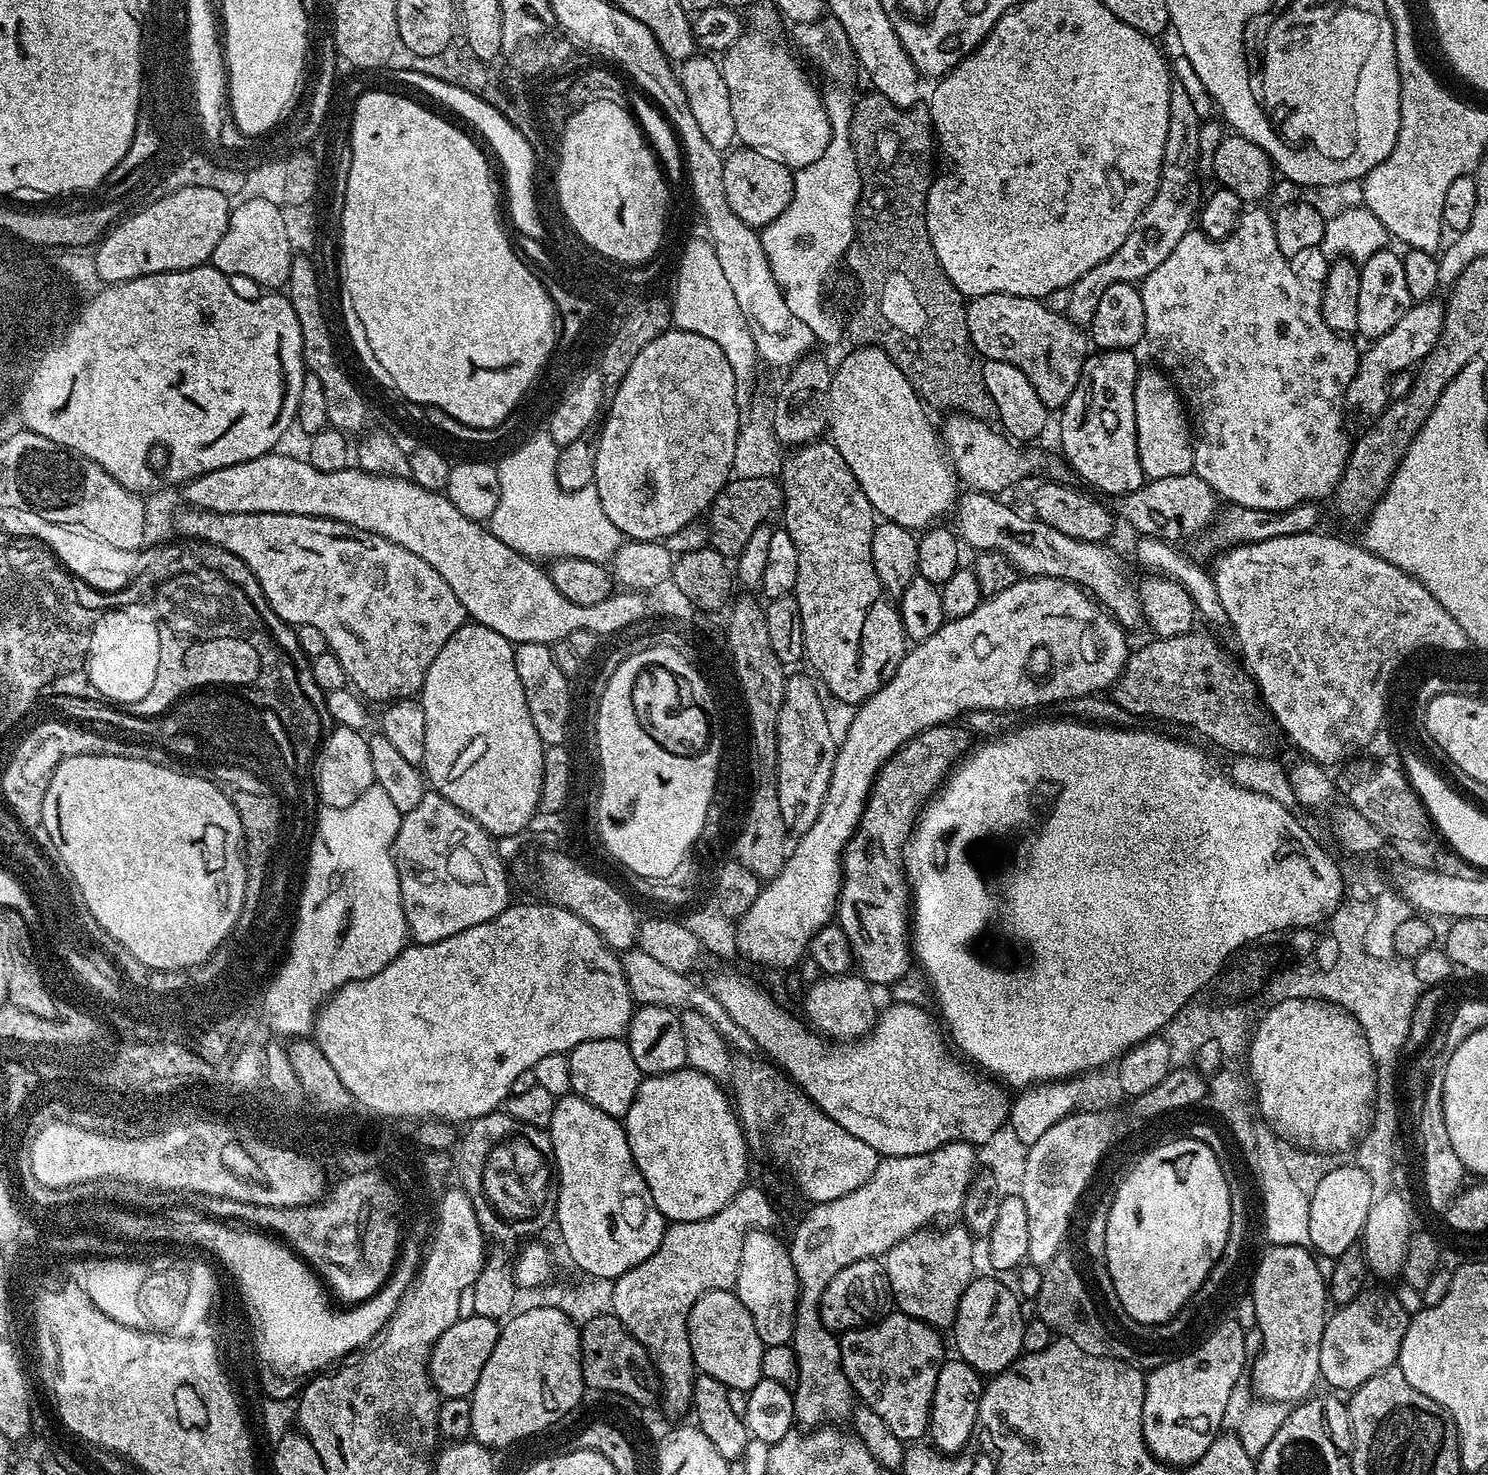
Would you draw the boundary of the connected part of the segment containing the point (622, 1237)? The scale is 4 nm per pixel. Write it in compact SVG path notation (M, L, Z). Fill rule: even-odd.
M569 1094L557 1099L554 1118L546 1129L552 1138L552 1149L556 1159L556 1181L560 1183L556 1191L555 1227L560 1227L564 1248L568 1256L588 1276L611 1282L626 1270L634 1270L638 1262L646 1262L662 1246L666 1221L654 1206L654 1198L630 1154L630 1142L624 1133L623 1123L610 1114L602 1114L598 1106L586 1102L580 1096Z

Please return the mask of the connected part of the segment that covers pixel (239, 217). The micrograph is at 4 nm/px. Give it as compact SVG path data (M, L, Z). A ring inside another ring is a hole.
M254 198L250 204L244 205L244 208L235 205L230 214L230 222L226 226L226 234L222 234L222 242L218 242L218 246L214 250L211 258L211 265L224 273L229 278L237 278L236 276L245 276L248 280L253 280L256 284L261 284L264 290L280 290L288 283L288 275L290 274L290 266L292 265L292 257L294 249L290 242L286 241L284 233L284 224L281 223L280 216L272 208L274 202L269 198Z

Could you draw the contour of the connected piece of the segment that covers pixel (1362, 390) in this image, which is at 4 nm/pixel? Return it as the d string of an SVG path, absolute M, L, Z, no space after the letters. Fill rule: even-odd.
M1435 299L1413 303L1392 329L1371 341L1360 353L1360 365L1344 395L1344 407L1363 422L1377 420L1388 403L1388 383L1399 372L1415 369L1434 350L1444 325L1444 304Z

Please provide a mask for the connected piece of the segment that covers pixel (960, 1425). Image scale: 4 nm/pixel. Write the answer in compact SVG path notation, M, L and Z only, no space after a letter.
M945 1359L938 1370L938 1382L934 1386L932 1409L928 1419L928 1435L931 1447L938 1452L955 1454L965 1451L976 1431L978 1402L984 1392L985 1381L981 1373L975 1372L965 1360Z

